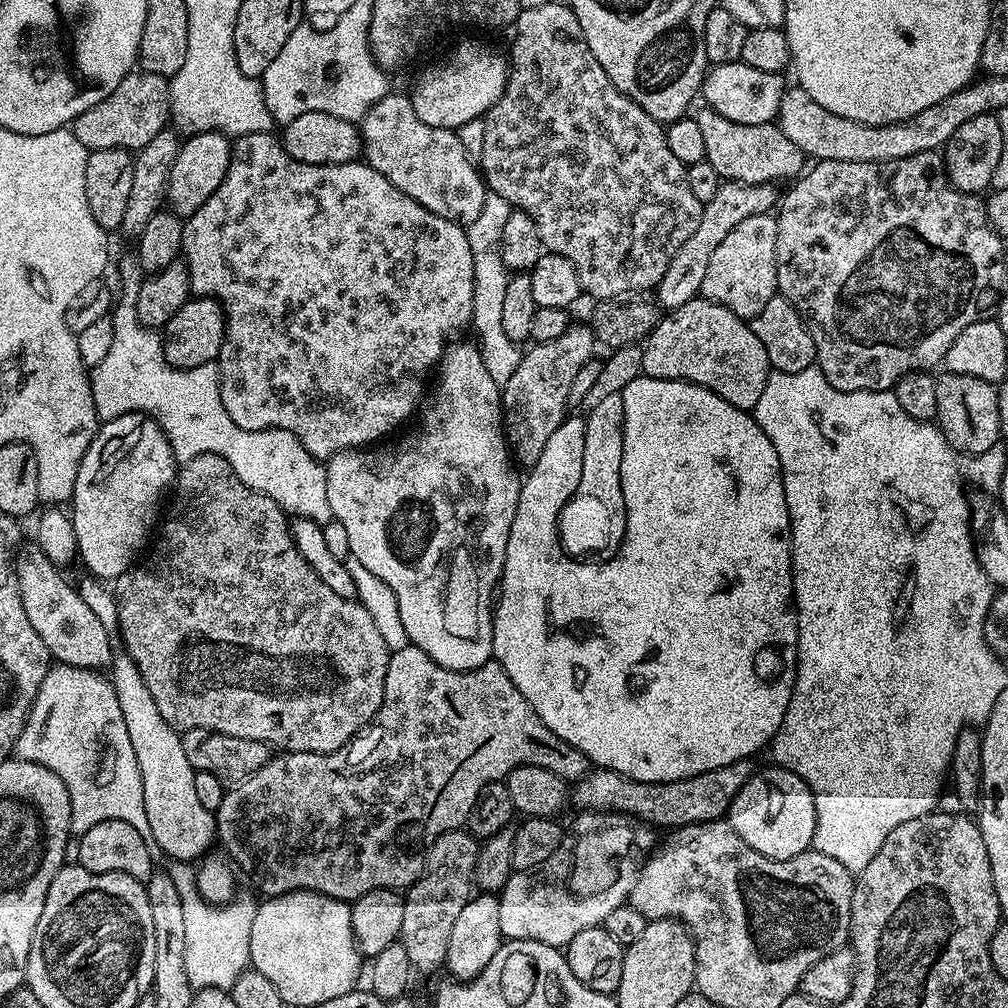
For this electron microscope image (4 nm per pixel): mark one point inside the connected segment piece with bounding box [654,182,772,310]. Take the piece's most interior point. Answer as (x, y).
(734, 202)

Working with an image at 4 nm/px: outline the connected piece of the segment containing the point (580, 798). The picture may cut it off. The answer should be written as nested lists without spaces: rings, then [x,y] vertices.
[[[751,759],[730,762],[730,766],[718,766],[718,770],[703,772],[685,780],[665,784],[643,784],[617,772],[592,770],[582,780],[575,781],[570,796],[584,810],[611,810],[639,816],[649,825],[661,824],[664,828],[679,830],[685,824],[701,824],[727,817],[734,798],[748,785],[754,775]]]

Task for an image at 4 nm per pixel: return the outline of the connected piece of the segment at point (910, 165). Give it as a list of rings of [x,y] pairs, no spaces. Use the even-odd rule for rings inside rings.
[[[939,151],[918,152],[904,158],[874,162],[821,160],[813,163],[789,188],[792,189],[785,194],[780,204],[781,212],[776,216],[776,286],[779,295],[786,297],[806,322],[814,338],[816,364],[826,382],[839,392],[886,392],[895,389],[897,382],[909,372],[931,369],[931,364],[943,365],[946,350],[954,346],[954,338],[958,338],[958,334],[962,334],[962,330],[981,315],[980,299],[991,294],[992,284],[996,290],[1005,287],[1005,241],[992,228],[985,201],[979,195],[952,187],[944,157]]]

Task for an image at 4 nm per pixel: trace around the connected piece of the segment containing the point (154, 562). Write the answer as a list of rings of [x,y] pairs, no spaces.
[[[199,456],[187,461],[176,473],[167,508],[168,521],[160,528],[160,541],[153,546],[148,557],[145,555],[139,563],[120,575],[120,593],[117,591],[114,596],[120,623],[118,636],[124,639],[123,651],[137,664],[138,673],[150,690],[162,718],[180,734],[190,730],[217,732],[230,738],[262,742],[269,749],[280,752],[333,752],[344,747],[361,729],[371,724],[384,697],[384,678],[390,650],[386,642],[382,642],[382,634],[378,634],[378,626],[374,626],[370,610],[366,610],[359,599],[347,600],[334,594],[334,590],[330,590],[322,578],[318,578],[296,548],[286,520],[284,524],[286,516],[280,505],[246,486],[222,458]]]

